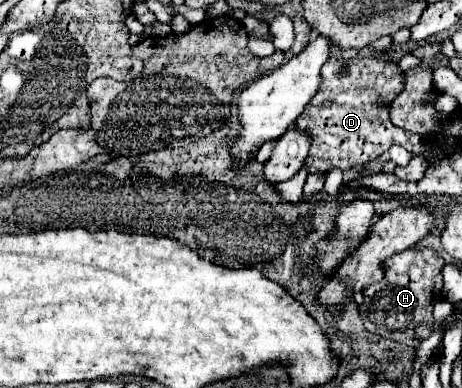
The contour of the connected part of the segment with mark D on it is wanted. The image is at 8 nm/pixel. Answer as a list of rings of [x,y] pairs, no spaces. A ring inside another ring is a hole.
[[[330,58],[322,70],[320,90],[308,104],[312,112],[302,114],[296,120],[296,128],[304,130],[312,138],[310,154],[304,162],[304,168],[310,174],[326,174],[332,168],[358,168],[380,158],[394,144],[404,146],[414,154],[422,154],[426,148],[430,148],[432,140],[428,136],[412,134],[408,130],[396,128],[390,122],[390,104],[402,90],[404,72],[390,58]]]

